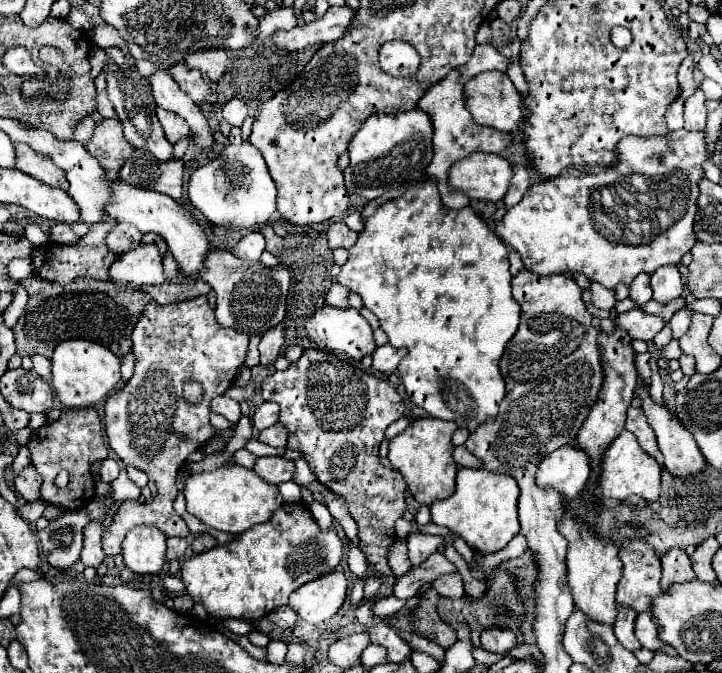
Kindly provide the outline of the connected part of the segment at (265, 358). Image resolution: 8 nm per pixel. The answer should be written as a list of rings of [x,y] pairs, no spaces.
[[[277,324],[275,328],[267,330],[261,336],[259,342],[259,352],[261,352],[261,364],[267,366],[275,362],[281,356],[281,348],[285,344],[285,324]]]

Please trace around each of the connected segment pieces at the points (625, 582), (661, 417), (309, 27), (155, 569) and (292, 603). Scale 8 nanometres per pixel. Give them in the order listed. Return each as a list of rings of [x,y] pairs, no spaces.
[[[639,538],[625,540],[619,548],[619,558],[623,562],[623,576],[617,584],[617,602],[637,612],[649,610],[653,598],[661,592],[661,560],[653,546]]]
[[[639,386],[635,394],[641,398],[641,410],[645,412],[649,426],[653,426],[653,430],[655,430],[655,434],[657,434],[659,450],[661,450],[661,454],[665,456],[665,468],[667,468],[671,474],[675,474],[675,476],[687,476],[687,474],[701,472],[701,470],[705,468],[705,458],[703,458],[703,454],[699,452],[699,446],[697,446],[695,438],[693,438],[693,434],[689,434],[689,430],[671,414],[671,410],[669,410],[665,404],[655,402],[655,400],[649,396],[649,386]]]
[[[329,6],[327,14],[311,24],[295,26],[291,30],[277,30],[273,32],[273,44],[277,48],[289,52],[301,52],[313,44],[327,44],[335,42],[345,34],[353,20],[353,10],[349,6]]]
[[[137,526],[123,540],[123,562],[135,574],[159,574],[165,564],[167,536],[155,526]]]
[[[343,572],[327,574],[325,578],[317,578],[309,582],[309,586],[301,586],[289,598],[289,608],[299,614],[299,618],[321,624],[331,620],[341,608],[347,592],[347,578]]]

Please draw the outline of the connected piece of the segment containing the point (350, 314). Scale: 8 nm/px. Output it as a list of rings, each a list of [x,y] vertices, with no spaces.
[[[323,306],[309,318],[309,322],[305,324],[305,330],[309,340],[317,344],[321,350],[327,350],[333,354],[345,354],[349,360],[361,360],[365,356],[371,356],[377,348],[373,340],[373,328],[355,308],[341,310],[335,306]]]

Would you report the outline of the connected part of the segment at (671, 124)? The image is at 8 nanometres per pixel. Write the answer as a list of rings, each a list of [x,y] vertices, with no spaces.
[[[682,98],[675,99],[672,102],[664,115],[667,128],[669,131],[675,131],[684,127],[683,111],[684,111],[684,100]]]

